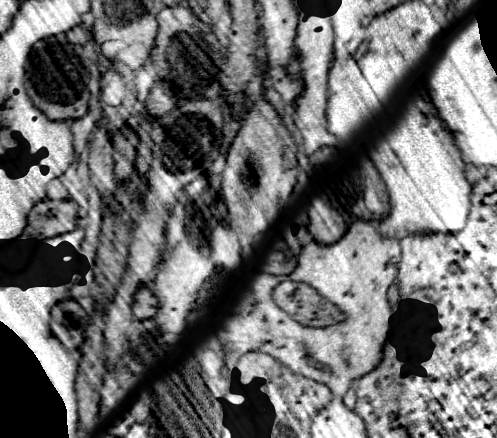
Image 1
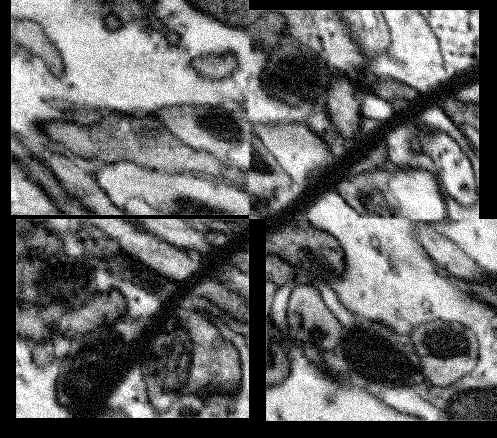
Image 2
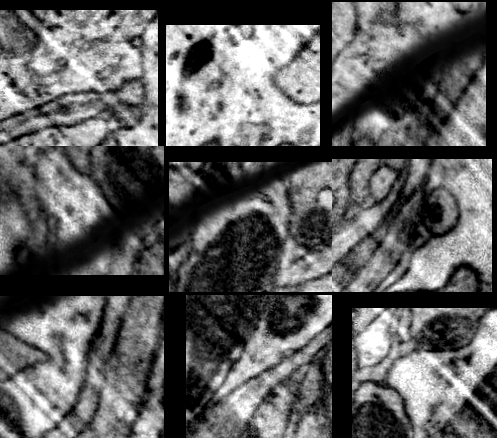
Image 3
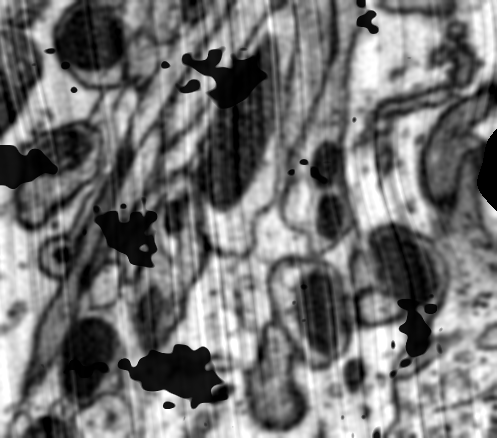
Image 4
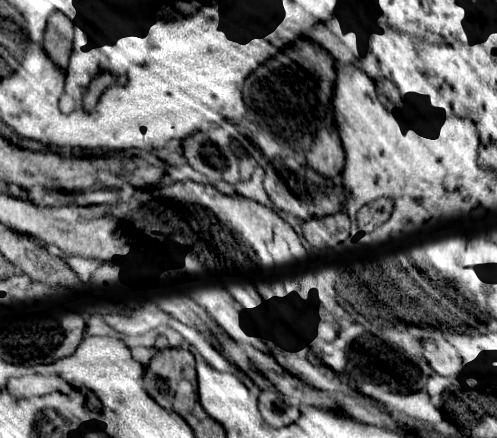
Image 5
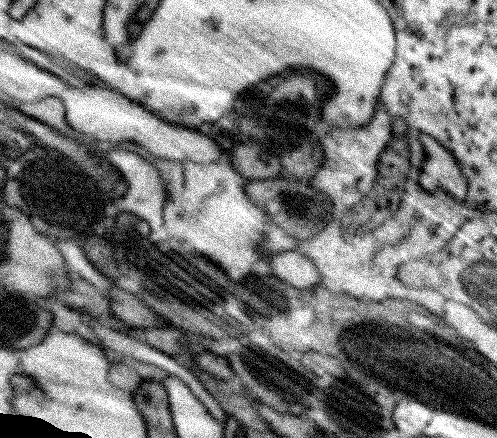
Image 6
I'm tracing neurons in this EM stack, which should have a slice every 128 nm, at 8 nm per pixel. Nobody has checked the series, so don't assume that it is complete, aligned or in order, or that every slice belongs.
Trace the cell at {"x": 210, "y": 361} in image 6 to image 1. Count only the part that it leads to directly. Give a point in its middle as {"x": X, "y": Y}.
{"x": 146, "y": 306}

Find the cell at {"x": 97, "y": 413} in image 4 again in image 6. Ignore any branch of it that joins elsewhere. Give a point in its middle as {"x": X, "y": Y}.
{"x": 413, "y": 417}

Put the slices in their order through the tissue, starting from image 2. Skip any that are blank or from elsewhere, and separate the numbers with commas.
2, 4, 3, 5, 1, 6

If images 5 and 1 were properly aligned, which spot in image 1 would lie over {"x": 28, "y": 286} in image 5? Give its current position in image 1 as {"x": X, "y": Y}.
{"x": 188, "y": 33}

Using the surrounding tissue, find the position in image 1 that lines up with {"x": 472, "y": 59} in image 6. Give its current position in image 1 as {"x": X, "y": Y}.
{"x": 478, "y": 330}

